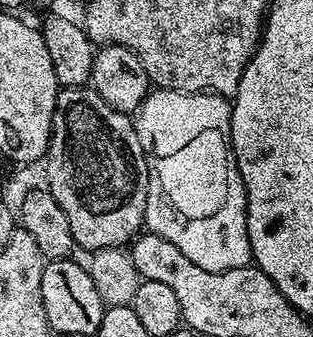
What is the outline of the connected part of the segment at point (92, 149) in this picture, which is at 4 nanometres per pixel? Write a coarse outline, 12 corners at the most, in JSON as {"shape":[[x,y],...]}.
{"shape":[[61,88],[46,187],[77,249],[141,235],[131,115]]}

